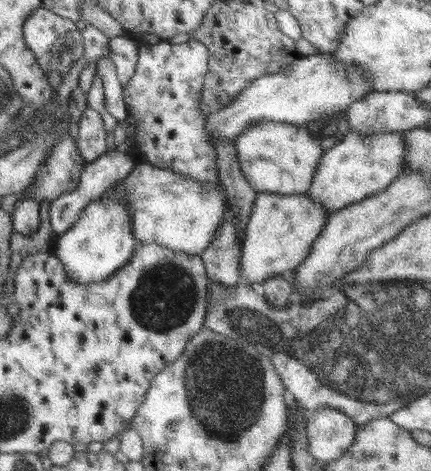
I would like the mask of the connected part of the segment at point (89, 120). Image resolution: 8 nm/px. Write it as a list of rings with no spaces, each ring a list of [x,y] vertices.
[[[87,107],[86,112],[80,117],[78,123],[78,140],[77,147],[79,153],[85,162],[92,163],[100,155],[107,152],[106,135],[103,120],[98,112]]]

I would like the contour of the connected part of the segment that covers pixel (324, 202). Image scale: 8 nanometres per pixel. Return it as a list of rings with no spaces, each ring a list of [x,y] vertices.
[[[350,130],[336,146],[321,156],[322,160],[316,168],[313,181],[304,194],[331,214],[382,192],[401,174],[405,153],[403,138],[406,131],[408,130],[381,132],[368,136]]]

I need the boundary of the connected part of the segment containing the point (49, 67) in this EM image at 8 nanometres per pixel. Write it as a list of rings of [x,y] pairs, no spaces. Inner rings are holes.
[[[44,7],[33,10],[29,15],[23,24],[23,37],[37,58],[37,63],[46,74],[57,70],[63,77],[66,76],[71,64],[84,54],[83,36],[75,22]]]

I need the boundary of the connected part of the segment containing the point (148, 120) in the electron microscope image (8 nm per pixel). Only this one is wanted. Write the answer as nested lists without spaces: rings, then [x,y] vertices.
[[[194,38],[174,45],[167,41],[154,45],[140,45],[135,73],[124,87],[123,99],[127,106],[127,114],[137,120],[137,145],[134,152],[130,152],[136,163],[145,162],[152,167],[170,169],[215,186],[219,184],[217,154],[215,146],[209,141],[209,132],[205,127],[207,114],[201,109],[201,90],[209,69],[208,57],[208,49]]]

